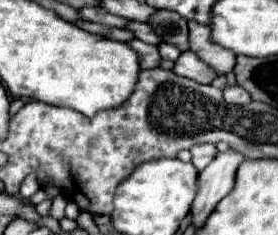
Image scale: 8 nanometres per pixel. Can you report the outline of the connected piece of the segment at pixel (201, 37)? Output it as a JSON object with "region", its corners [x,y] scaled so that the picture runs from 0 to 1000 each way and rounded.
{"region":[[[676,89],[683,115],[683,217],[698,217],[727,260],[763,277],[791,319],[813,319],[849,277],[849,226],[791,200],[763,174],[763,123],[705,89]]]}

